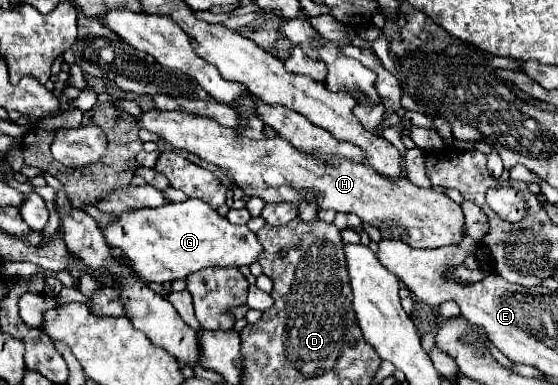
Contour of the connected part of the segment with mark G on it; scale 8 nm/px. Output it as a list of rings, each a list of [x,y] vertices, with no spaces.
[[[201,199],[125,211],[115,215],[107,225],[99,225],[99,229],[103,231],[107,245],[121,251],[127,265],[147,283],[185,279],[189,273],[205,267],[251,265],[261,255],[261,243],[247,225],[231,225]]]

